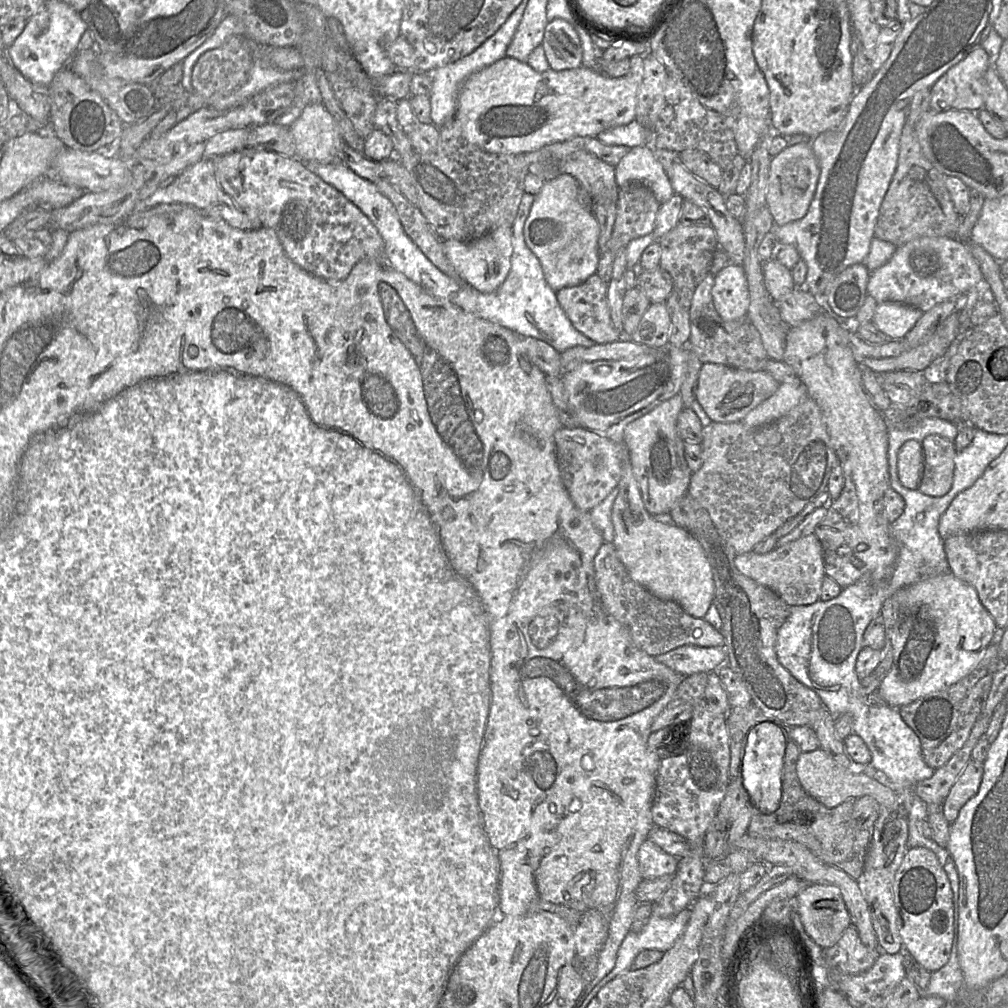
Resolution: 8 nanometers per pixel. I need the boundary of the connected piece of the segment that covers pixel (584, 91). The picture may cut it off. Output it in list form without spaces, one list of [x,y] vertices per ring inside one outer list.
[[[634,55],[630,57],[629,64],[629,72],[625,76],[611,78],[583,65],[562,71],[549,68],[537,72],[527,62],[505,57],[464,81],[458,96],[455,119],[460,123],[468,142],[493,154],[528,153],[574,137],[596,137],[600,132],[635,119],[637,96],[644,74],[643,59]]]

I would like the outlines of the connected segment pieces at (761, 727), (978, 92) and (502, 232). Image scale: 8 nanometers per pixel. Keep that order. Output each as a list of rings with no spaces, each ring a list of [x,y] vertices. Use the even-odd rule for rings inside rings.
[[[760,723],[753,727],[746,736],[741,758],[742,785],[748,795],[748,801],[751,806],[764,814],[773,813],[780,804],[785,746],[785,735],[773,723]]]
[[[979,45],[961,61],[945,72],[931,87],[930,109],[936,112],[947,110],[969,110],[978,112],[984,108],[983,76],[992,59]]]
[[[500,226],[472,241],[443,241],[444,253],[461,276],[463,282],[479,292],[494,292],[508,276],[513,254],[512,226]]]

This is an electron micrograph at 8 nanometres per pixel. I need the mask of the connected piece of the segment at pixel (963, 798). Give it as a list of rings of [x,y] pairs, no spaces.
[[[971,758],[952,786],[941,806],[941,811],[950,824],[956,820],[961,808],[978,792],[983,777],[983,769],[983,762]]]

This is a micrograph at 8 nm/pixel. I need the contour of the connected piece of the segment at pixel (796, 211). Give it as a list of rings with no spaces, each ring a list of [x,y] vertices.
[[[796,143],[787,146],[770,160],[766,184],[766,205],[779,226],[803,218],[814,196],[820,168],[810,143]]]

